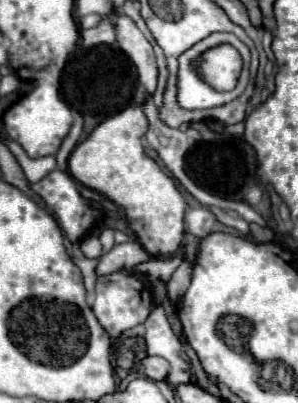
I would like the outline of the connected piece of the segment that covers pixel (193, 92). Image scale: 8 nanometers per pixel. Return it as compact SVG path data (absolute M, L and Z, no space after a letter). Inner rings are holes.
M213 33L213 35L201 39L199 43L195 43L193 47L189 47L187 51L183 51L183 53L179 55L179 71L177 71L177 107L185 109L185 111L221 107L221 105L225 105L225 103L237 99L237 97L245 91L247 81L249 81L249 49L247 49L247 45L241 43L233 33ZM219 43L231 43L235 49L239 49L239 53L241 53L241 57L243 57L243 71L241 71L241 77L239 77L239 85L237 85L233 91L227 91L227 93L217 93L213 87L209 87L207 83L203 83L203 81L195 75L195 71L191 69L191 63L197 59L199 53L203 53L205 49L209 49L209 47L213 47L213 45L219 45Z

